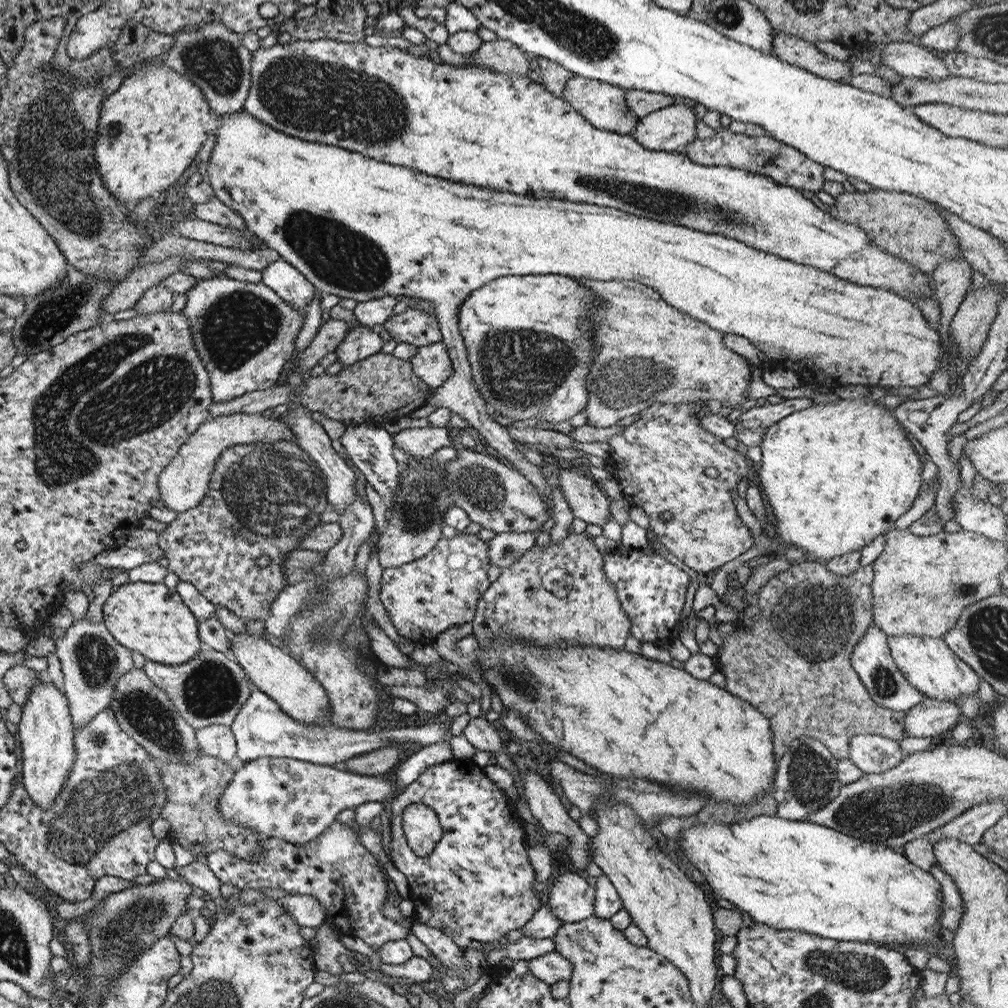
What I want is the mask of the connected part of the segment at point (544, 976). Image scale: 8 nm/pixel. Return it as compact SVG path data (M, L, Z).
M558 951L540 955L538 958L532 958L526 962L532 975L546 984L554 984L560 981L569 981L572 978L572 964L567 958L560 955Z

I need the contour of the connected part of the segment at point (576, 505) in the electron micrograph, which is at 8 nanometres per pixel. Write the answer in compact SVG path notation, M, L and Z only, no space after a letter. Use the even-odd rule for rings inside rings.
M565 468L556 470L556 478L574 518L601 527L610 520L610 499L598 481L583 471Z

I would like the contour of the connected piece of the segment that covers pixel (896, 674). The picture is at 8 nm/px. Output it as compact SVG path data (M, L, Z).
M876 623L869 625L850 658L851 666L871 698L884 708L906 713L913 706L927 699L920 690L911 686L905 676L899 672L889 650L888 637Z

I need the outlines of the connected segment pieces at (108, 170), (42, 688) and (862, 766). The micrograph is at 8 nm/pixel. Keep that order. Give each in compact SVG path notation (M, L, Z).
M161 58L136 66L127 73L120 87L104 99L100 110L102 112L98 124L100 134L96 138L96 165L113 198L131 207L142 198L158 197L176 183L215 129L214 114L200 87L186 75L166 66Z
M47 677L29 695L22 707L22 721L14 731L18 745L22 746L23 788L36 807L46 810L60 797L72 764L76 762L75 727L67 698Z
M870 734L850 738L848 754L849 759L863 773L890 770L905 757L897 740Z

